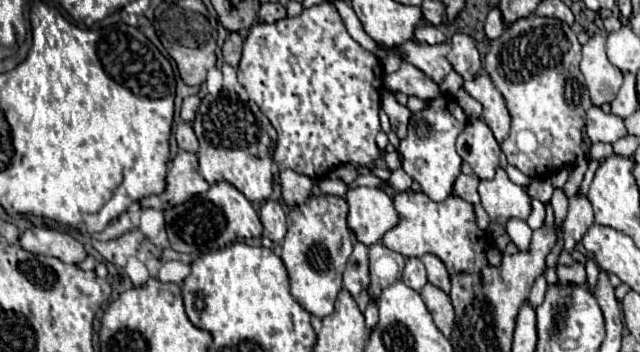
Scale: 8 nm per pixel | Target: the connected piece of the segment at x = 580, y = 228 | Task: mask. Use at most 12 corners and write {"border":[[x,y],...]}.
{"border":[[570,198],[564,222],[564,250],[574,252],[582,234],[594,224],[590,202]]}

